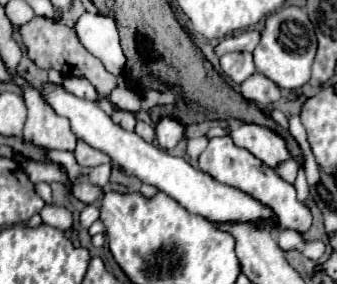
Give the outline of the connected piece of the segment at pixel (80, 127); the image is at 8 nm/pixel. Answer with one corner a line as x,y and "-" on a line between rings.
49,83
47,89
41,93
43,93
45,101
57,111
57,115
63,115
71,121
71,129
79,139
83,139
91,147
107,153
115,165
125,169
127,175
133,175
133,177
141,179
143,183
155,185
159,191
167,193
177,203
181,203
187,211
197,213
209,221
231,221
231,223
253,221
253,223
259,223
261,227
263,227
263,219
271,217
271,211
265,205
261,205
257,199
249,197
247,193
215,181
207,173
191,167
185,159
171,157
167,151
143,141
137,133
129,133
129,131
117,127
111,121
111,117
107,113
103,113
93,101
75,97
75,95
67,93
63,87
57,87
53,83

